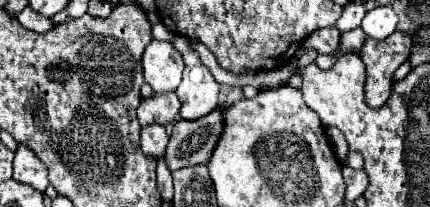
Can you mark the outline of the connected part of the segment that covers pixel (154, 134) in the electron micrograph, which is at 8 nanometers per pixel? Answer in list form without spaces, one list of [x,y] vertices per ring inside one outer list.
[[[147,125],[141,129],[141,149],[151,155],[151,157],[159,157],[165,153],[167,147],[167,133],[163,125]]]

